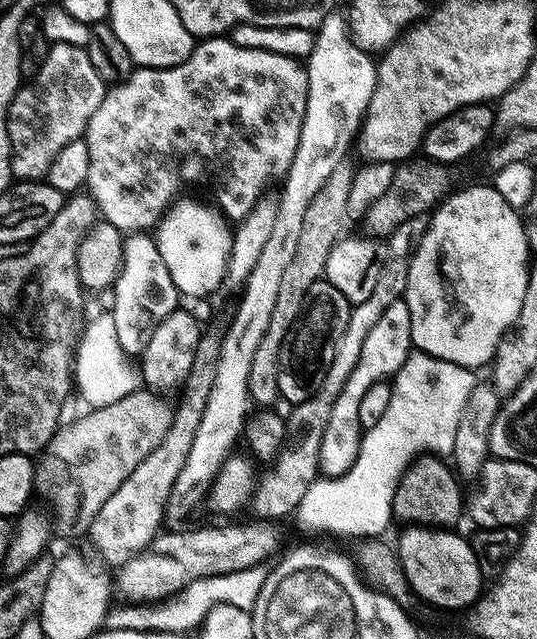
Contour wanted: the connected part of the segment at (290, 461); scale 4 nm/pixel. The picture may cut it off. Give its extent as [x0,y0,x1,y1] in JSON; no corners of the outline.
[252,218,428,520]

